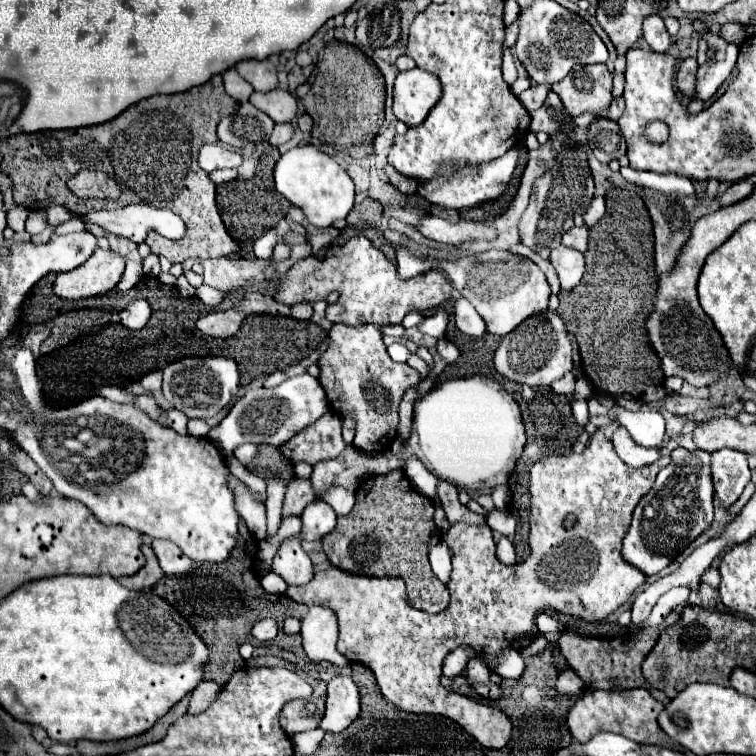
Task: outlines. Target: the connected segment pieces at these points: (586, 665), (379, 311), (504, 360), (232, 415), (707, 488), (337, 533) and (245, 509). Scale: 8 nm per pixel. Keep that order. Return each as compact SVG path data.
M670 612L668 618L660 624L660 626L652 626L652 628L642 628L638 632L628 632L624 636L618 638L592 638L586 636L582 632L576 632L572 628L562 630L560 632L560 652L562 656L568 660L570 668L584 680L584 690L592 692L592 690L626 690L626 688L646 688L656 700L660 700L662 704L668 704L670 700L666 698L664 692L656 690L654 686L648 686L648 682L642 676L642 662L648 656L648 652L656 646L656 640L660 636L660 632L664 628L668 628L670 624L674 624L680 618L678 612Z
M354 236L342 246L330 246L324 260L304 258L296 262L284 276L272 276L280 280L280 292L274 296L278 302L314 302L324 298L330 290L338 290L340 298L328 306L326 318L332 324L400 324L412 310L428 310L440 306L452 294L450 280L438 270L428 270L408 280L398 276L396 264L392 264L382 250L374 248L366 236Z
M546 310L544 314L534 314L526 318L512 334L506 334L494 354L496 370L508 380L528 384L528 386L550 386L554 380L562 378L572 370L572 346L568 340L568 330L556 312Z
M300 374L300 376L288 378L286 382L282 382L276 388L248 390L232 406L232 410L226 414L226 418L218 426L210 428L208 438L228 458L228 456L232 456L234 448L238 448L240 444L246 444L246 442L282 446L292 436L296 436L300 430L314 424L326 412L330 412L330 402L326 398L322 384L310 374Z
M676 448L670 454L670 464L658 472L650 492L634 510L632 526L624 536L622 556L646 576L666 568L690 542L706 532L714 518L714 490L710 478L710 454L702 450Z
M402 470L364 480L356 490L352 512L340 516L334 532L322 540L330 564L356 574L400 576L408 584L410 604L418 610L438 614L446 610L450 592L430 568L428 550L432 542L440 542L440 532L434 524L434 504L412 490Z
M230 476L228 480L234 496L236 496L236 512L240 512L240 516L244 518L248 530L258 538L264 540L266 538L266 508L264 504L260 504L252 492L248 490L248 486L244 482L240 482L238 478Z

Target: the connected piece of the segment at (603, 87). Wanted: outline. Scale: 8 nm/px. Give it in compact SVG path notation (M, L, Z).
M606 64L574 66L562 82L552 84L552 90L560 96L572 118L586 112L608 116L612 100L612 74Z

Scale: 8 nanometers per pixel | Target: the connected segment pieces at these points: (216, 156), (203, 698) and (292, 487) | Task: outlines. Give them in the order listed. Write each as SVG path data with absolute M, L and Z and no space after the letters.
M204 144L198 152L198 164L206 172L220 168L238 168L242 164L242 156L224 144Z
M200 682L200 686L196 686L196 690L192 692L188 712L190 714L204 712L216 700L218 692L220 692L220 686L218 684L214 684L214 682Z
M294 478L288 488L286 488L286 496L284 496L284 506L282 506L282 518L288 516L302 516L304 508L316 500L314 498L314 490L310 480L300 480Z

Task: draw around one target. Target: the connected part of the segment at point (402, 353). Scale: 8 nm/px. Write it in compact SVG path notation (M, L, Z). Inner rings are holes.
M402 342L390 344L390 346L388 346L388 354L390 354L390 358L392 358L394 362L406 362L406 360L412 356L412 352L410 352Z

